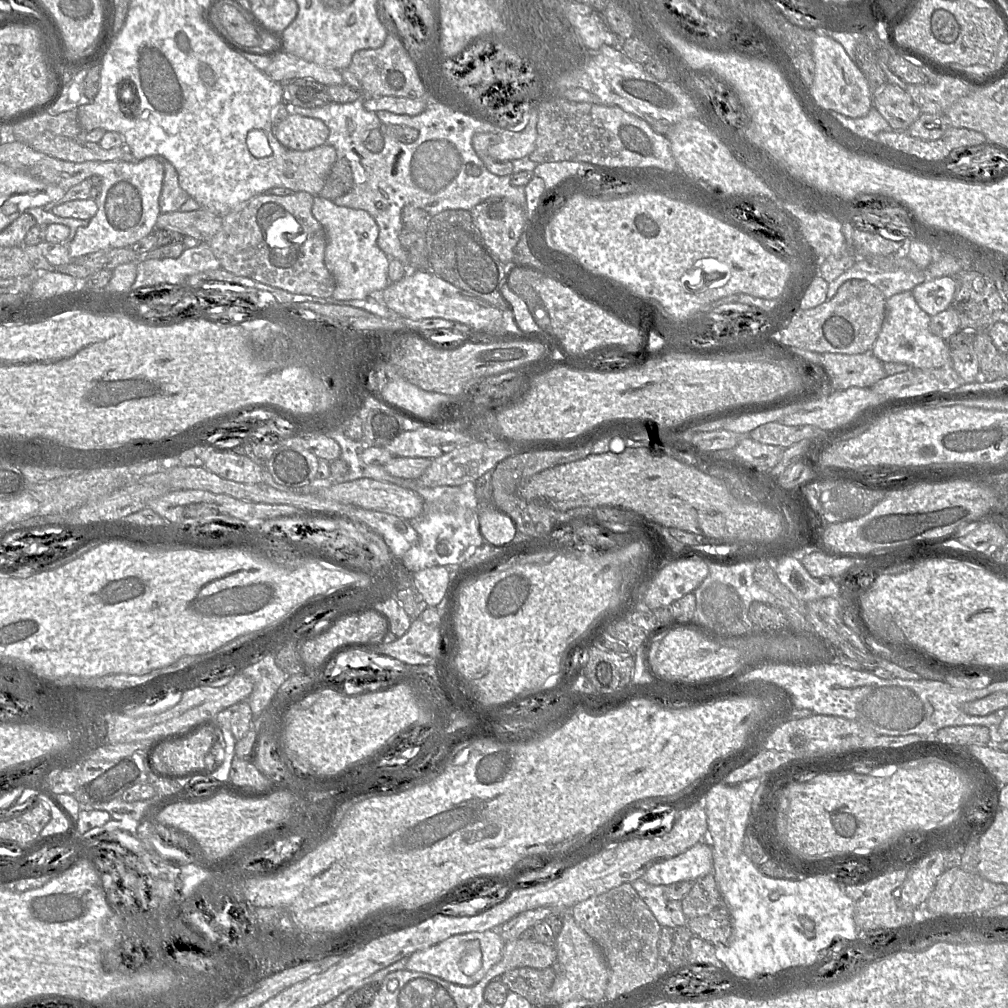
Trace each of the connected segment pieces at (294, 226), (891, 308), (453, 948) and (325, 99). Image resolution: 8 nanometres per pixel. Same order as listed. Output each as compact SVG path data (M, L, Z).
M300 191L287 196L256 195L222 217L222 226L207 242L220 265L237 276L293 294L331 297L335 280L325 266L326 233L312 214L314 196Z
M905 291L886 299L885 318L872 353L882 362L904 363L910 368L940 368L951 365L948 341L930 331L931 316L917 304L911 291Z
M498 929L455 934L426 949L412 953L406 969L428 973L457 985L473 986L501 959L504 945L505 942Z
M293 78L280 84L284 104L301 108L316 108L332 102L327 93L327 86L314 79Z

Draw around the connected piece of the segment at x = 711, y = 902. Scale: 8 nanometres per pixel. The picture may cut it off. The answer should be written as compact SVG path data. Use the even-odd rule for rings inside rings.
M713 874L696 880L681 904L687 919L704 916L716 908L724 907L724 900Z

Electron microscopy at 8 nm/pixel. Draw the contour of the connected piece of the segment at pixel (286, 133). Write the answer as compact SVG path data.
M289 114L274 127L274 136L290 150L307 151L327 143L329 129L318 118Z

